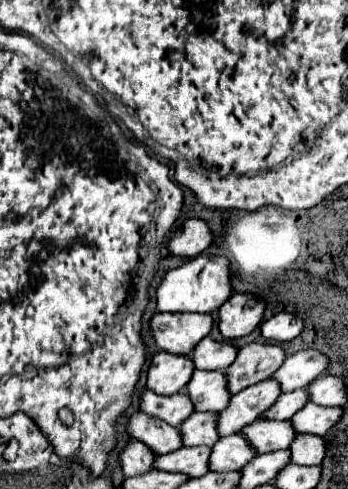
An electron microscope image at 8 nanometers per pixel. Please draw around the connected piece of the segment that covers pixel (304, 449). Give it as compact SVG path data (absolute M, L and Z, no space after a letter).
M297 435L291 453L291 461L297 465L321 465L327 455L327 441L319 435Z

